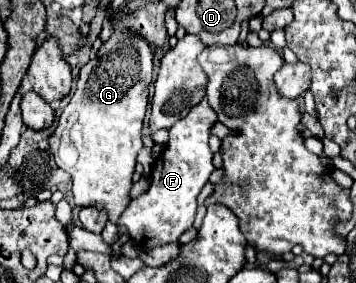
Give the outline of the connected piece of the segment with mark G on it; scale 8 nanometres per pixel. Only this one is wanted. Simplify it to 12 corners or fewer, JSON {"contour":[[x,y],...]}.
{"contour":[[116,29],[50,137],[74,203],[128,207],[154,51]]}

